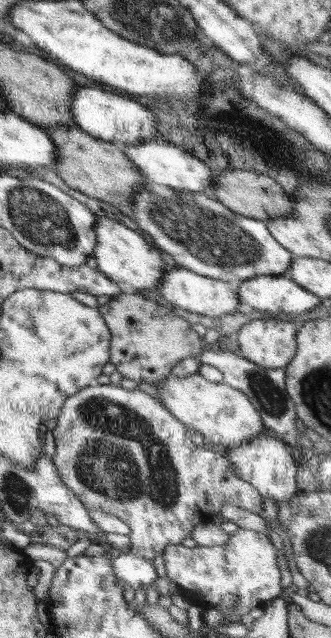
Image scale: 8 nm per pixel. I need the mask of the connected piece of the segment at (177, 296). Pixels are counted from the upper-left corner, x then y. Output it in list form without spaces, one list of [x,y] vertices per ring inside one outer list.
[[[181,266],[170,271],[166,270],[157,288],[163,298],[178,308],[215,319],[235,313],[240,305],[234,284],[197,274]]]

